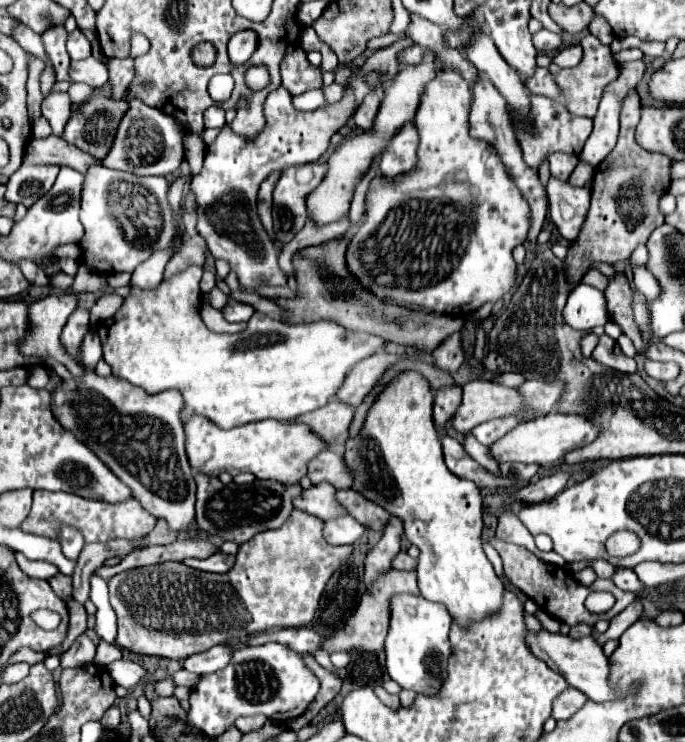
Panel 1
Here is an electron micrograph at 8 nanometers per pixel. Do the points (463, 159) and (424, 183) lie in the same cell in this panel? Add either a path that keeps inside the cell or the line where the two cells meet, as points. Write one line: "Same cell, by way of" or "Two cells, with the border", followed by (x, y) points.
Same cell, by way of (437, 176)

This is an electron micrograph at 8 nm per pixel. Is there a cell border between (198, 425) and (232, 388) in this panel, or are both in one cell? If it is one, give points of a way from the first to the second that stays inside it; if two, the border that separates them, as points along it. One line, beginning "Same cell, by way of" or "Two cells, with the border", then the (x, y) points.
Two cells, with the border (186, 422), (192, 416), (207, 416), (220, 428), (230, 429), (242, 426), (242, 424), (259, 422), (265, 419), (295, 420)

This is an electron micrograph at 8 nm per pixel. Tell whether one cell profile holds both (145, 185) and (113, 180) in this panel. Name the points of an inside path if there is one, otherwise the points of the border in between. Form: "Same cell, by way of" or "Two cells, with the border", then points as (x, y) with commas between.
Same cell, by way of (118, 176)

